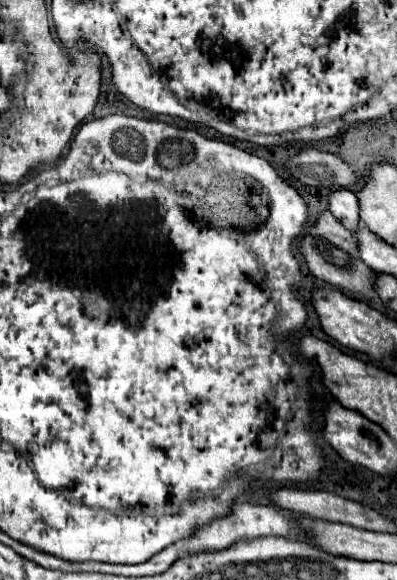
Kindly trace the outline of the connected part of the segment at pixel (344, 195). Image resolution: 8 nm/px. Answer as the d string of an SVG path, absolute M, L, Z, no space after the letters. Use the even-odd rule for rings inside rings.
M334 190L328 194L328 210L334 214L344 228L356 230L360 226L358 220L358 200L350 190Z

